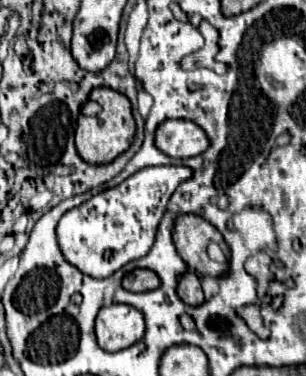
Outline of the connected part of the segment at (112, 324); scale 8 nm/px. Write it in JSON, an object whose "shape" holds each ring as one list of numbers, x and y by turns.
{"shape":[[116,303,100,309,96,317,96,339,104,351,114,353,140,341,144,327,144,317,136,307]]}

